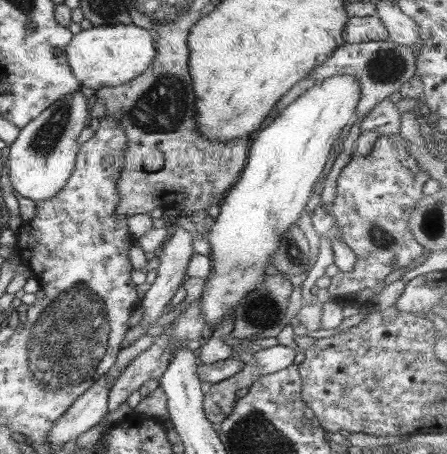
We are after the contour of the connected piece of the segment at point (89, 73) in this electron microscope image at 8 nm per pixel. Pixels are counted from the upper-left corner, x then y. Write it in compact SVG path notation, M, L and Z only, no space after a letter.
M116 24L114 26L82 29L73 36L66 48L67 63L81 86L98 90L130 82L149 69L156 59L157 45L153 33L138 25Z

